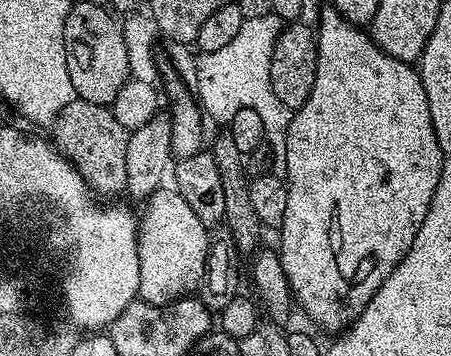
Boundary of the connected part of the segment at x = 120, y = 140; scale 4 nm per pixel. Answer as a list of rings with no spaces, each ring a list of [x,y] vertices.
[[[75,97],[71,101],[71,105],[66,105],[57,114],[57,118],[51,124],[51,130],[53,130],[53,136],[51,136],[53,146],[85,178],[90,192],[96,193],[98,196],[113,195],[109,197],[117,197],[117,194],[122,194],[125,191],[127,185],[127,145],[129,144],[130,132],[126,131],[123,125],[119,125],[119,121],[115,121],[112,110],[106,104],[92,103],[86,99]]]

